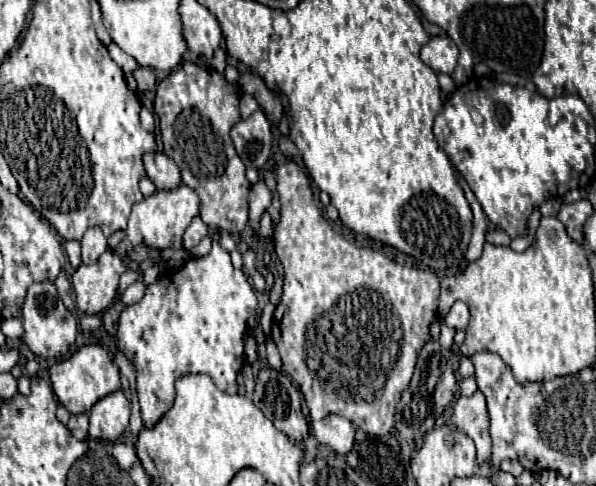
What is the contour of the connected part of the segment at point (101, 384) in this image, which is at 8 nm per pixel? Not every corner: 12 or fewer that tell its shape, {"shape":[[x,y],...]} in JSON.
{"shape":[[99,344],[51,366],[55,396],[71,414],[121,388]]}

